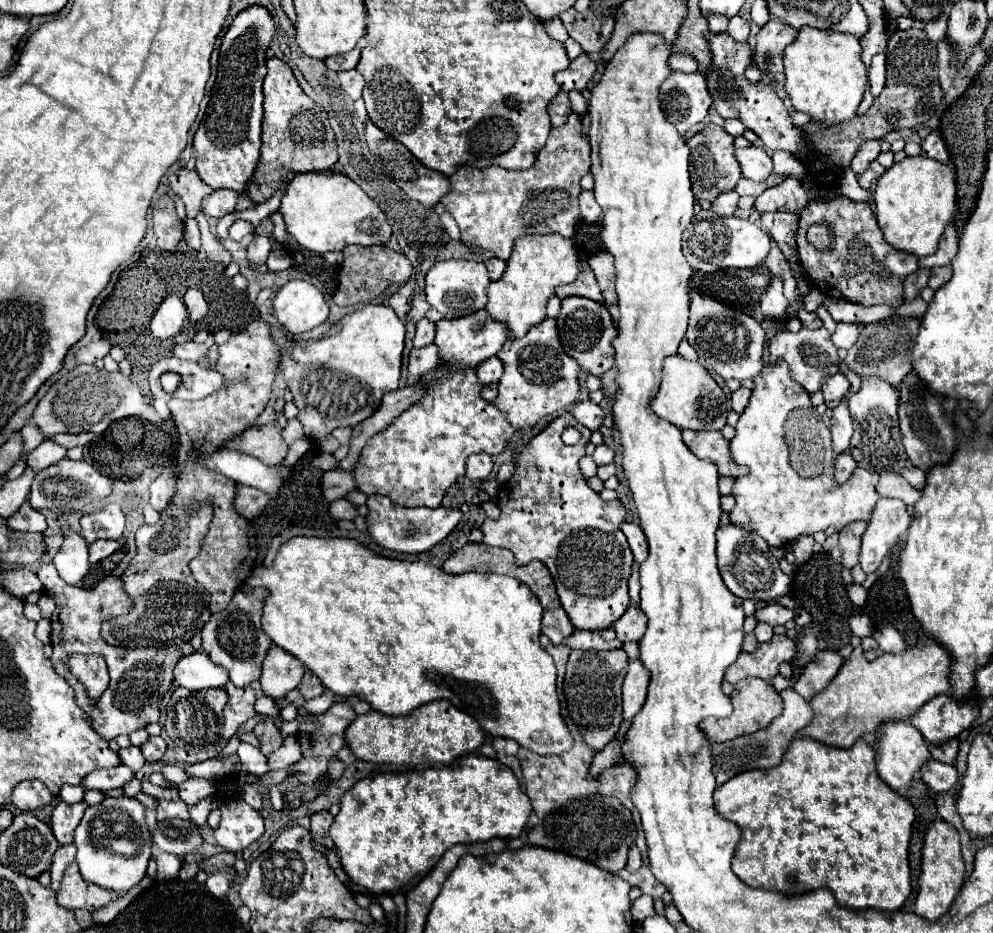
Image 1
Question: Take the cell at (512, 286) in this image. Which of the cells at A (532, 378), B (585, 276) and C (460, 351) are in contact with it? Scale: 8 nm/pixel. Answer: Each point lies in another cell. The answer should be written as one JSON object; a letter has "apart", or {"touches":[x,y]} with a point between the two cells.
{"A":{"touches":[528,329]},"B":{"touches":[566,283]},"C":{"touches":[497,321]}}

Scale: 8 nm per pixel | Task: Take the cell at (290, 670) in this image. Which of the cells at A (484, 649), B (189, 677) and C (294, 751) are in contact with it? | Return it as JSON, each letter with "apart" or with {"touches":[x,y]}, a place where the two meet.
{"A":{"touches":[291,654]},"B":"apart","C":"apart"}

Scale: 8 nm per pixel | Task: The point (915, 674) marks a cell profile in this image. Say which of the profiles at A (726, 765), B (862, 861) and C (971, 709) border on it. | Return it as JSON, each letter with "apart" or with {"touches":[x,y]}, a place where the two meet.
{"A":{"touches":[811,718]},"B":{"touches":[828,745]},"C":{"touches":[925,702]}}

